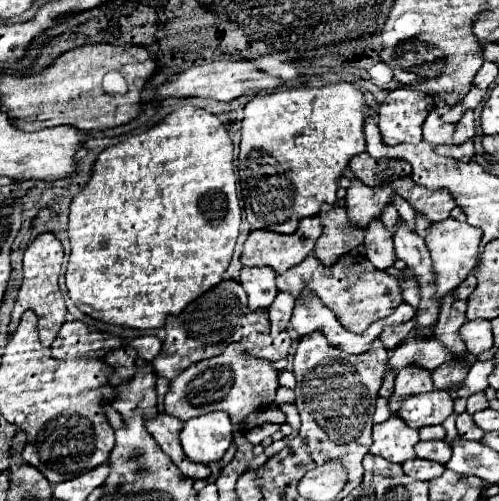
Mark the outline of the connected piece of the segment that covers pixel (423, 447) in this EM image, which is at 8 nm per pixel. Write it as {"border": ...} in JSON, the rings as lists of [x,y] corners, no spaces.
{"border":[[[433,440],[433,442],[419,442],[415,446],[417,458],[425,460],[435,460],[439,464],[445,464],[451,458],[451,446],[443,440]]]}

